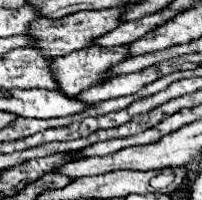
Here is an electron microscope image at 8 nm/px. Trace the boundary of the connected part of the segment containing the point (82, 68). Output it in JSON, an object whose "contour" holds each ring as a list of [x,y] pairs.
{"contour":[[[88,47],[70,55],[56,57],[52,63],[54,77],[60,83],[60,91],[66,95],[78,95],[90,87],[106,83],[110,69],[128,59],[130,47]]]}

